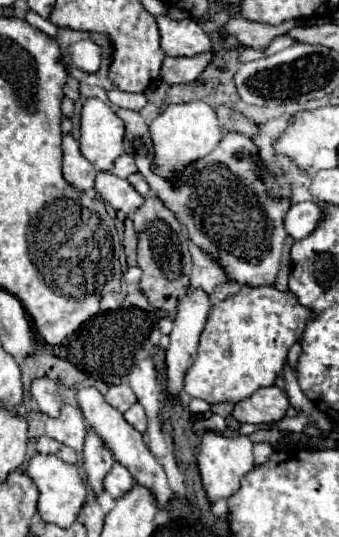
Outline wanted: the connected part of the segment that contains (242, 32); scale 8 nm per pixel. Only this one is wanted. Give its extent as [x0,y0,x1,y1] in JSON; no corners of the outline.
[221,17,303,49]

